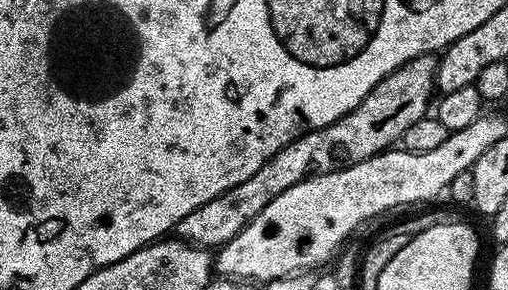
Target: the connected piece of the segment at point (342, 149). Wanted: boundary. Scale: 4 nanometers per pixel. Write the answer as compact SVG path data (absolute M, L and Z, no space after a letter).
M426 53L417 59L409 59L397 71L385 75L353 111L349 111L341 119L329 123L320 129L311 129L305 136L290 141L277 155L273 155L245 183L237 183L237 187L229 187L217 199L209 199L200 209L189 211L181 223L177 223L173 233L180 241L191 245L201 245L208 251L218 250L229 239L233 239L247 226L257 219L281 191L289 191L289 187L297 187L307 177L329 175L333 171L341 171L361 163L365 159L385 153L396 143L402 142L405 131L417 123L417 119L428 116L433 98L437 93L435 72L439 70L438 60Z

